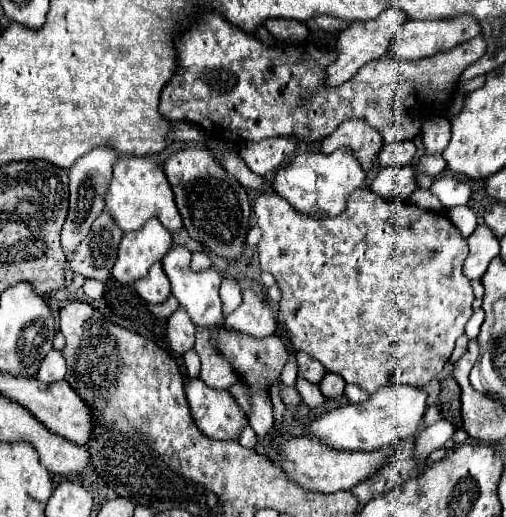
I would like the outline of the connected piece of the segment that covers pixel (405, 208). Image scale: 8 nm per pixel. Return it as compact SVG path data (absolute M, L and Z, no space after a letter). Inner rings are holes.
M370 189L354 191L350 195L342 215L336 215L330 219L306 217L306 215L298 213L294 207L290 207L290 203L282 197L278 197L274 191L258 193L252 209L254 209L256 223L262 229L262 239L258 243L260 269L272 273L280 291L282 291L278 319L280 319L280 327L286 325L290 343L296 351L308 353L310 357L320 361L326 367L326 371L340 375L346 383L358 385L368 395L374 395L374 391L378 387L390 385L390 383L406 383L406 385L414 385L414 387L424 387L444 369L446 361L450 359L450 355L454 351L456 339L464 333L464 325L472 315L472 301L474 301L470 281L462 273L462 265L468 255L468 245L466 245L466 239L460 235L460 231L452 225L452 221L446 215L442 215L438 211L428 211L428 209L416 207L406 201L402 203L398 199L382 199L382 197L374 195Z

